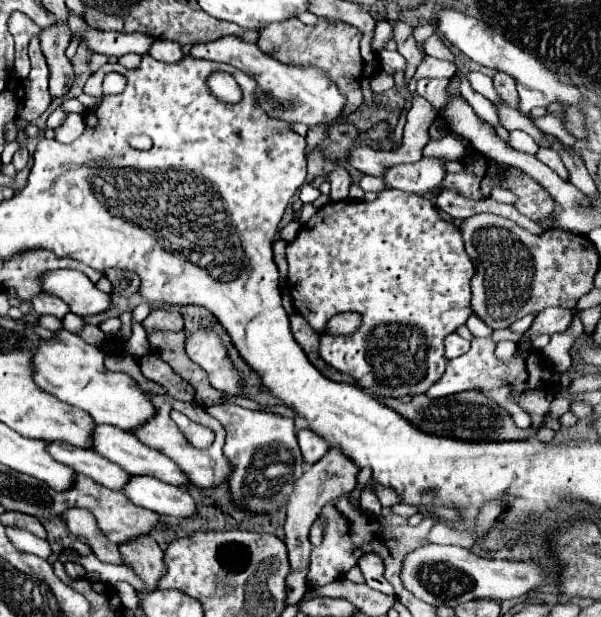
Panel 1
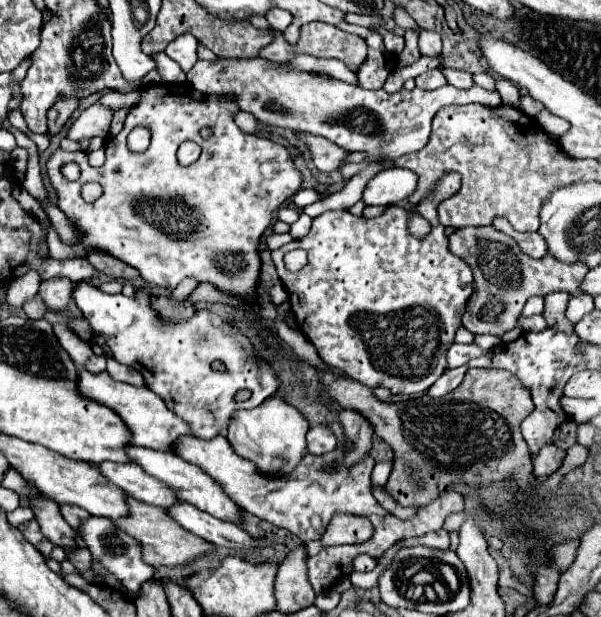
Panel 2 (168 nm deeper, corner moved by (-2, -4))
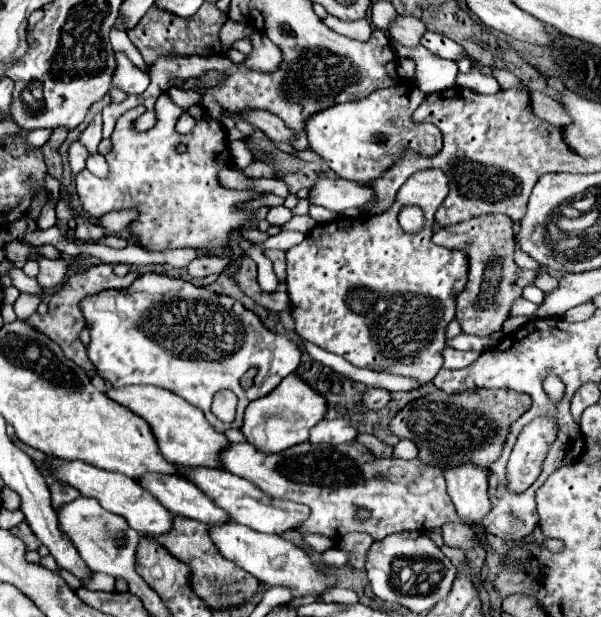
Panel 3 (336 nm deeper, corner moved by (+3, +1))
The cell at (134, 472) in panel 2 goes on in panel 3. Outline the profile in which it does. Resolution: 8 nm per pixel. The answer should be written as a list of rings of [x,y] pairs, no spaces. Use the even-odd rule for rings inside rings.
[[[147,474],[139,480],[139,484],[159,498],[165,508],[183,518],[193,518],[203,524],[227,524],[227,520],[231,520],[209,496],[181,476]]]

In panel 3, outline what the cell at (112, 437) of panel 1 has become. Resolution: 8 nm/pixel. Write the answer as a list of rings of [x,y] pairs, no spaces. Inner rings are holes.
[[[181,468],[179,470],[187,470],[187,480],[191,480],[193,484],[197,484],[199,488],[203,488],[203,492],[215,500],[217,506],[221,506],[225,512],[229,512],[231,520],[243,526],[249,526],[257,532],[267,532],[267,534],[285,534],[289,530],[297,530],[299,524],[303,524],[303,520],[307,520],[309,516],[309,508],[303,508],[303,504],[295,504],[295,502],[285,502],[285,500],[275,500],[271,496],[263,496],[263,492],[259,492],[259,488],[255,488],[255,484],[227,472],[227,470],[213,470],[213,468]]]

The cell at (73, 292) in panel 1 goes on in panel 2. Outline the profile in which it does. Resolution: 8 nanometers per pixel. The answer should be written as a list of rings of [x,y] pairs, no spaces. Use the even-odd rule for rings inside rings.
[[[88,281],[76,283],[72,297],[74,297],[78,309],[82,311],[82,315],[88,319],[90,327],[96,333],[104,333],[106,339],[112,341],[110,351],[118,363],[124,363],[124,365],[140,371],[144,375],[146,387],[150,387],[154,393],[158,393],[162,399],[166,399],[166,403],[170,407],[174,403],[182,403],[182,419],[188,421],[192,435],[200,437],[200,439],[216,437],[220,433],[220,429],[228,427],[228,421],[236,409],[240,409],[240,407],[252,409],[252,407],[260,405],[264,399],[268,399],[278,389],[276,375],[270,371],[268,365],[264,365],[256,359],[248,339],[238,329],[230,327],[224,319],[220,319],[214,313],[200,311],[200,313],[194,313],[194,317],[190,321],[178,323],[178,325],[162,323],[150,307],[150,291],[138,289],[136,297],[130,299],[130,297],[124,297],[122,293],[106,295]],[[212,361],[222,361],[226,365],[226,373],[210,371]],[[238,389],[252,391],[252,397],[246,403],[234,403],[234,393]]]

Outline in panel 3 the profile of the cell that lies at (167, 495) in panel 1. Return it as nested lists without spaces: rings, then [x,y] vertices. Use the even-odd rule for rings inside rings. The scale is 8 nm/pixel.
[[[229,522],[229,524],[211,526],[211,538],[213,538],[215,546],[219,548],[219,552],[227,560],[235,562],[239,568],[243,568],[245,572],[249,572],[251,576],[255,576],[263,584],[289,588],[295,598],[303,598],[309,594],[321,598],[327,590],[337,586],[337,578],[335,578],[335,574],[329,574],[327,566],[313,564],[309,554],[303,548],[295,546],[293,542],[289,542],[281,536],[261,534],[261,532],[255,532],[247,526]]]

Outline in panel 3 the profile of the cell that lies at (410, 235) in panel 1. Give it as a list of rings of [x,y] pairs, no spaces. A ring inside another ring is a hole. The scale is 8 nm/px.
[[[441,170],[417,172],[401,186],[395,204],[385,214],[357,218],[341,216],[333,222],[319,224],[301,244],[287,250],[285,282],[297,334],[345,358],[357,368],[373,368],[377,372],[431,382],[443,366],[441,352],[445,348],[445,326],[455,318],[455,296],[465,288],[469,270],[469,256],[463,250],[441,248],[431,242],[433,214],[443,204],[447,192],[447,178]],[[403,206],[419,206],[423,210],[425,224],[419,232],[409,234],[399,226],[397,216]]]

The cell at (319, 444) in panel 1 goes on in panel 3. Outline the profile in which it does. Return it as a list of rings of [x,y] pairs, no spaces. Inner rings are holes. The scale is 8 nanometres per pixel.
[[[335,418],[335,420],[321,420],[311,428],[311,444],[341,444],[349,442],[357,436],[357,428],[349,424],[347,418]]]

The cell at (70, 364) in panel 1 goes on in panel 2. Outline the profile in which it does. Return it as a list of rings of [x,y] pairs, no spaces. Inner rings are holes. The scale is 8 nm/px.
[[[82,367],[78,371],[78,393],[80,393],[80,397],[88,397],[90,401],[100,401],[100,405],[106,405],[116,415],[120,415],[126,429],[130,431],[130,443],[132,445],[170,451],[176,437],[190,433],[188,425],[164,405],[162,397],[152,393],[148,387],[134,387],[134,385],[128,385],[122,381],[114,381],[108,375],[108,371],[90,373],[88,369]]]

